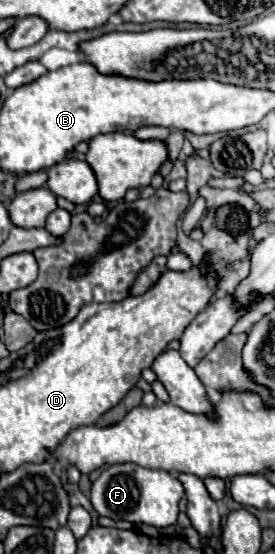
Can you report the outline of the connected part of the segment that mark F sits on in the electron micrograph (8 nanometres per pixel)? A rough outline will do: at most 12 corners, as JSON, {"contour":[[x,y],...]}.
{"contour":[[114,464],[90,502],[114,522],[176,524],[184,496],[166,470]]}

